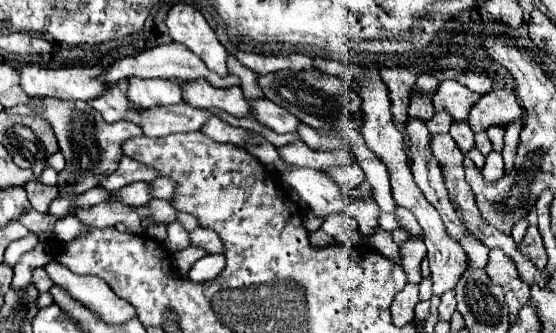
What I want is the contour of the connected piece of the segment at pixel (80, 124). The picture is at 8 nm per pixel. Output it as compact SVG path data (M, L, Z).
M33 97L29 103L23 105L27 113L41 115L47 119L57 135L59 149L65 157L65 169L59 173L57 187L59 195L63 193L81 194L99 185L99 175L107 177L111 175L119 165L119 145L123 139L141 135L141 127L129 123L129 121L117 121L117 123L105 123L93 107L89 107L85 101L63 101L55 97Z

